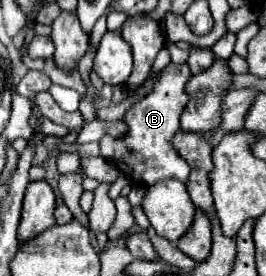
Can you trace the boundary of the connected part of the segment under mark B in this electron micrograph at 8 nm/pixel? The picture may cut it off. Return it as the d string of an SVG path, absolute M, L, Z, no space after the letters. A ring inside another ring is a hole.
M169 63L162 72L158 84L154 90L138 104L134 104L126 116L124 122L128 124L128 134L120 140L112 136L102 136L100 138L100 156L112 162L124 162L128 170L132 170L134 182L136 184L146 184L152 186L164 178L174 178L180 182L188 180L188 164L176 150L172 150L172 138L180 130L180 114L184 112L184 106L188 104L188 92L186 84L188 78L192 76L188 64Z

